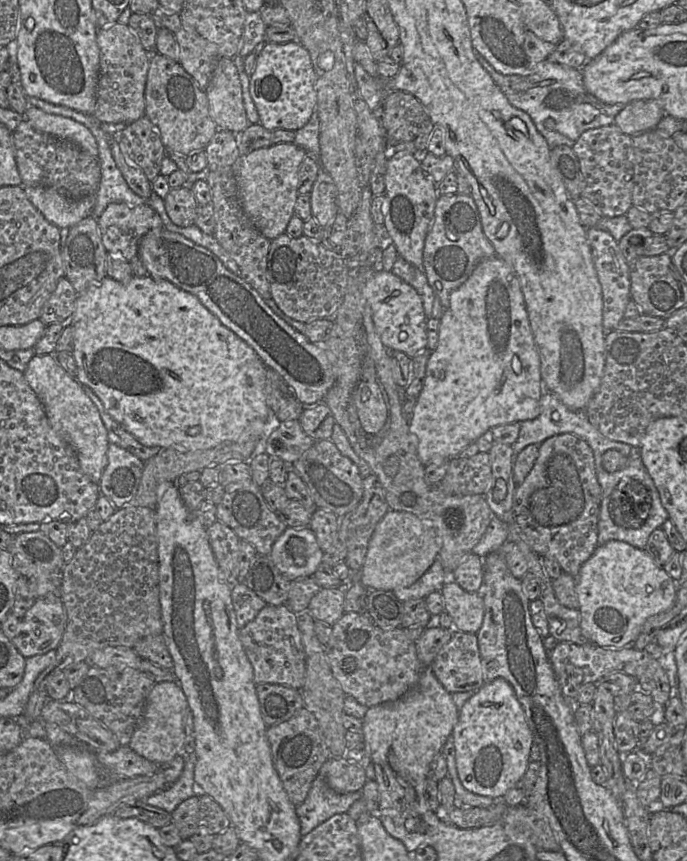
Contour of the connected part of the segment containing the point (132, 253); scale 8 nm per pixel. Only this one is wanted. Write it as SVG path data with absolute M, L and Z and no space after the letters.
M111 203L97 218L97 223L101 241L106 251L118 255L128 262L138 256L141 238L150 230L163 226L160 216L148 204L131 206L126 203Z

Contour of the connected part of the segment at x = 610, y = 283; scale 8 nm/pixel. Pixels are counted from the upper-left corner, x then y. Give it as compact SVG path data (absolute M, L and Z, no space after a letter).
M589 227L587 228L586 235L602 290L603 328L606 332L611 332L616 329L619 322L624 318L626 306L631 299L630 265L626 262L618 242L609 232L597 227Z

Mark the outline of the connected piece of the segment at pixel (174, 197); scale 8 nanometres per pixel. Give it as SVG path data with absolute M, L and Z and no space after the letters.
M189 186L170 189L163 200L166 212L175 225L188 227L194 224L198 203Z

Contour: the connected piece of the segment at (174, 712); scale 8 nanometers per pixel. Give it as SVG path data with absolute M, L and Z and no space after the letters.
M176 680L155 683L146 699L142 717L130 739L129 747L158 765L170 762L183 751L185 715L188 709L187 699Z

